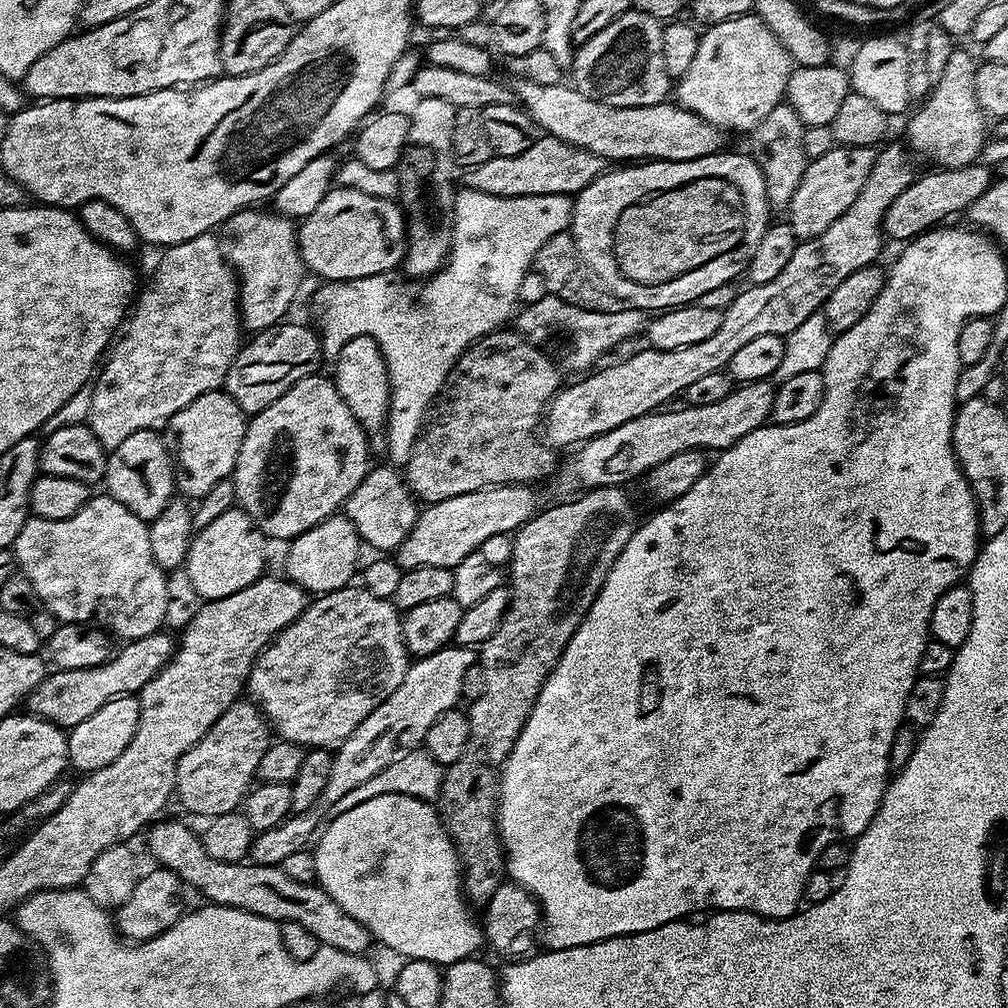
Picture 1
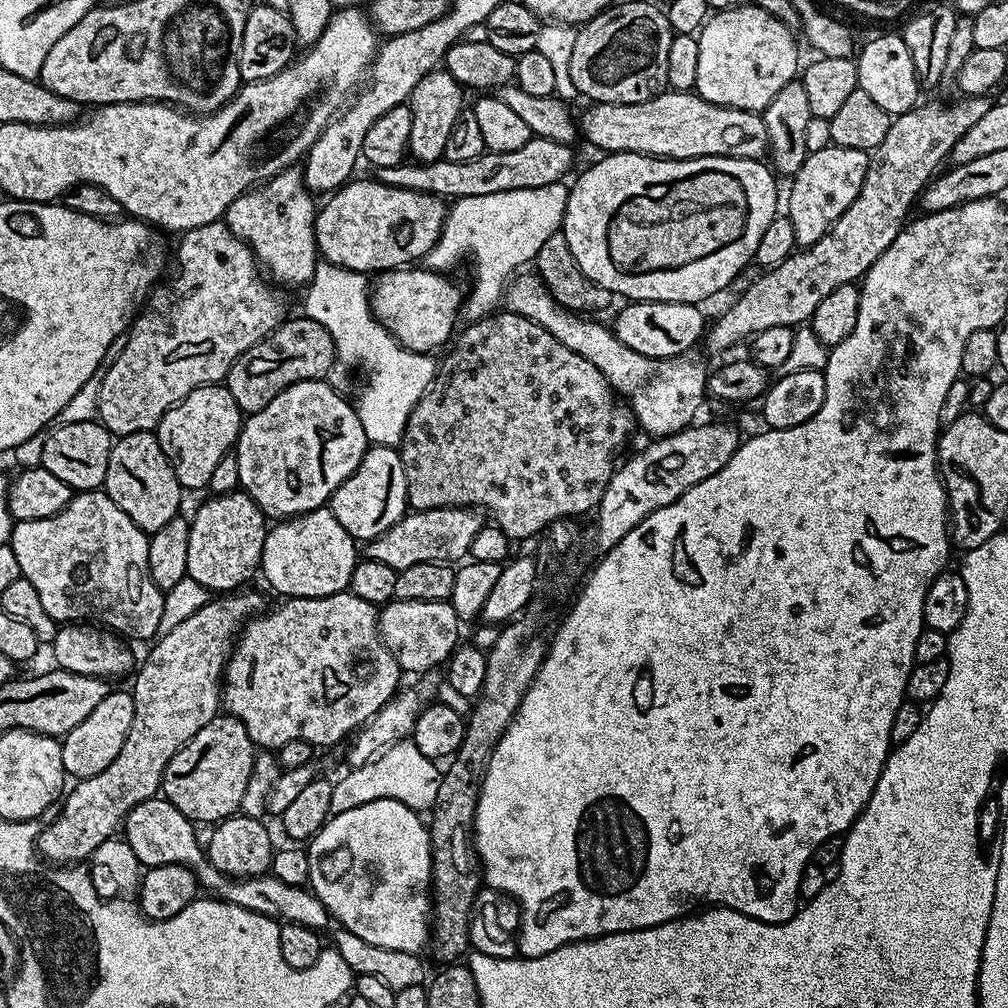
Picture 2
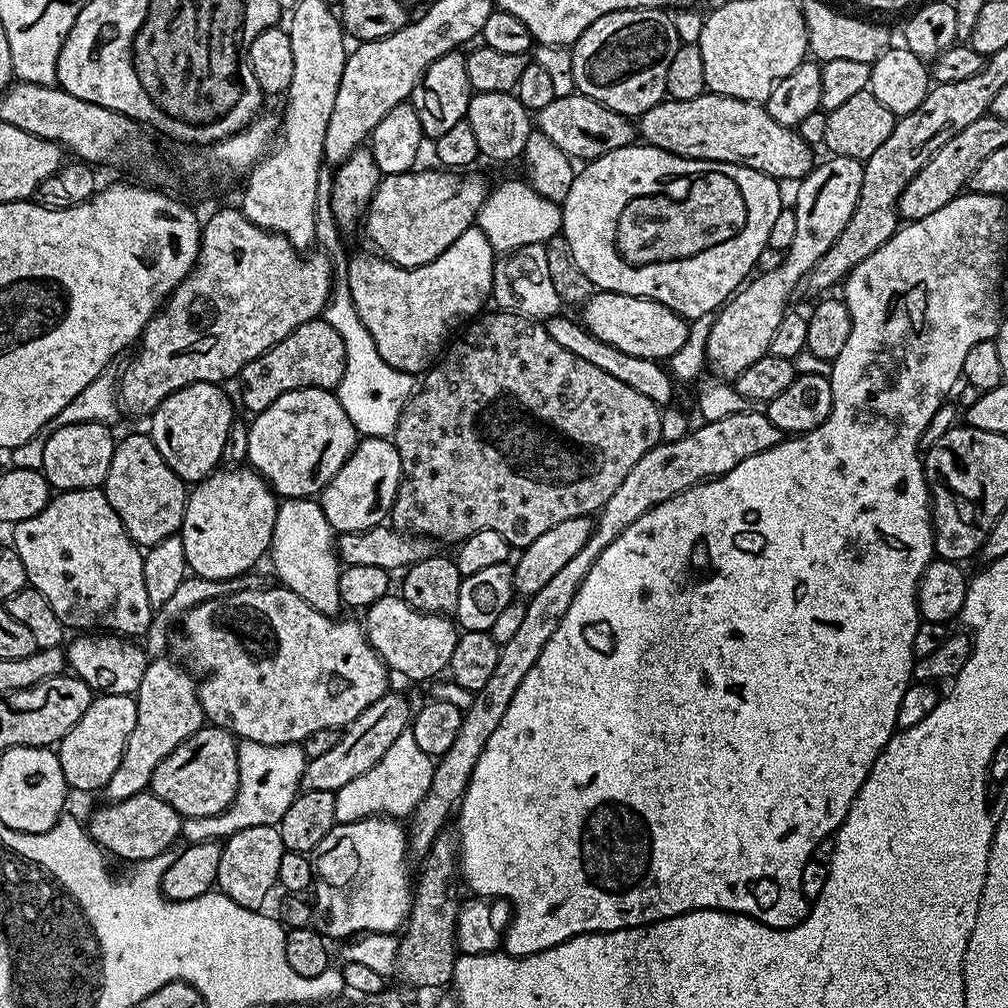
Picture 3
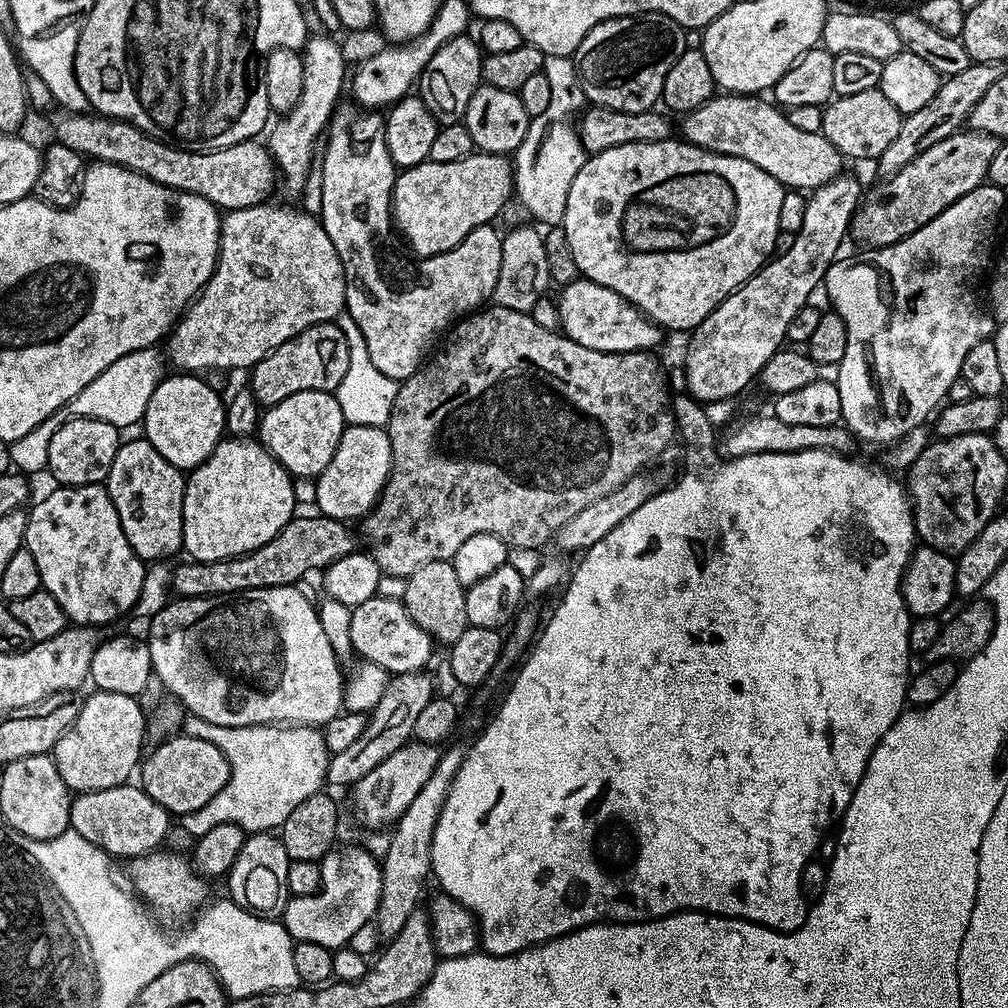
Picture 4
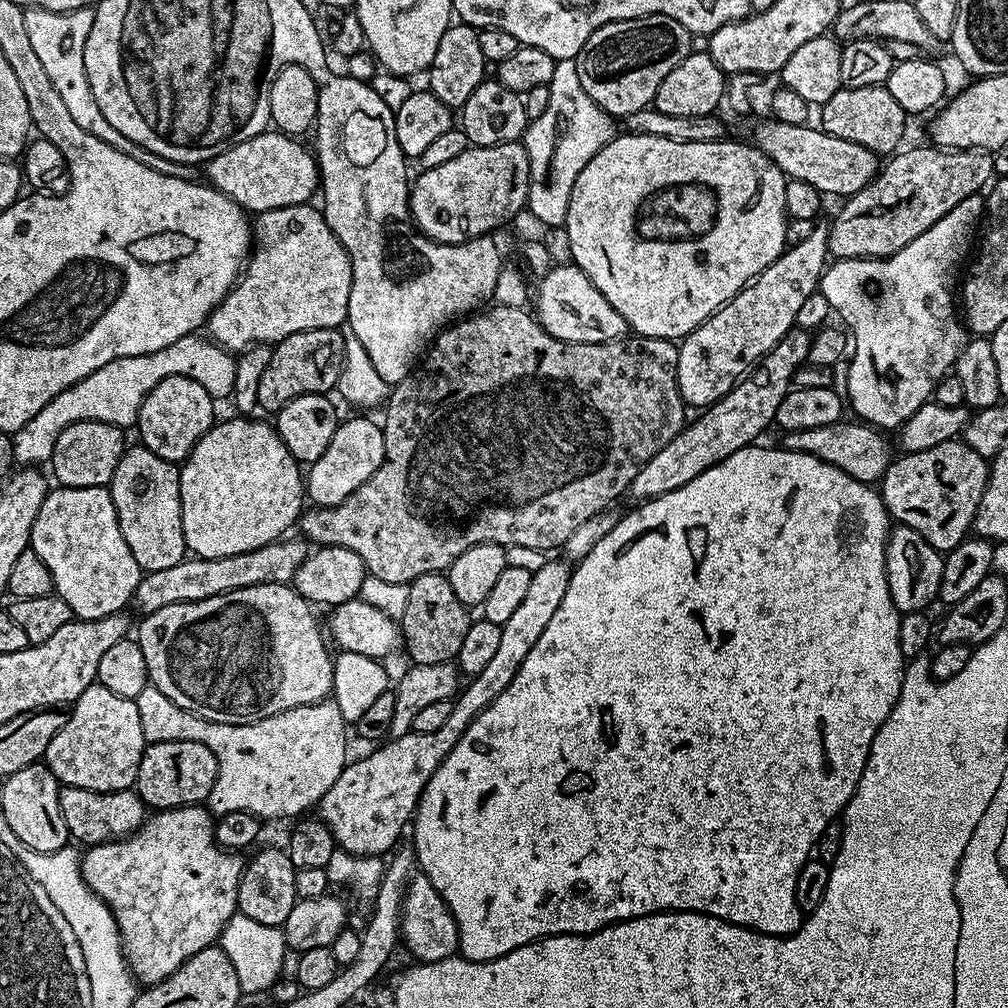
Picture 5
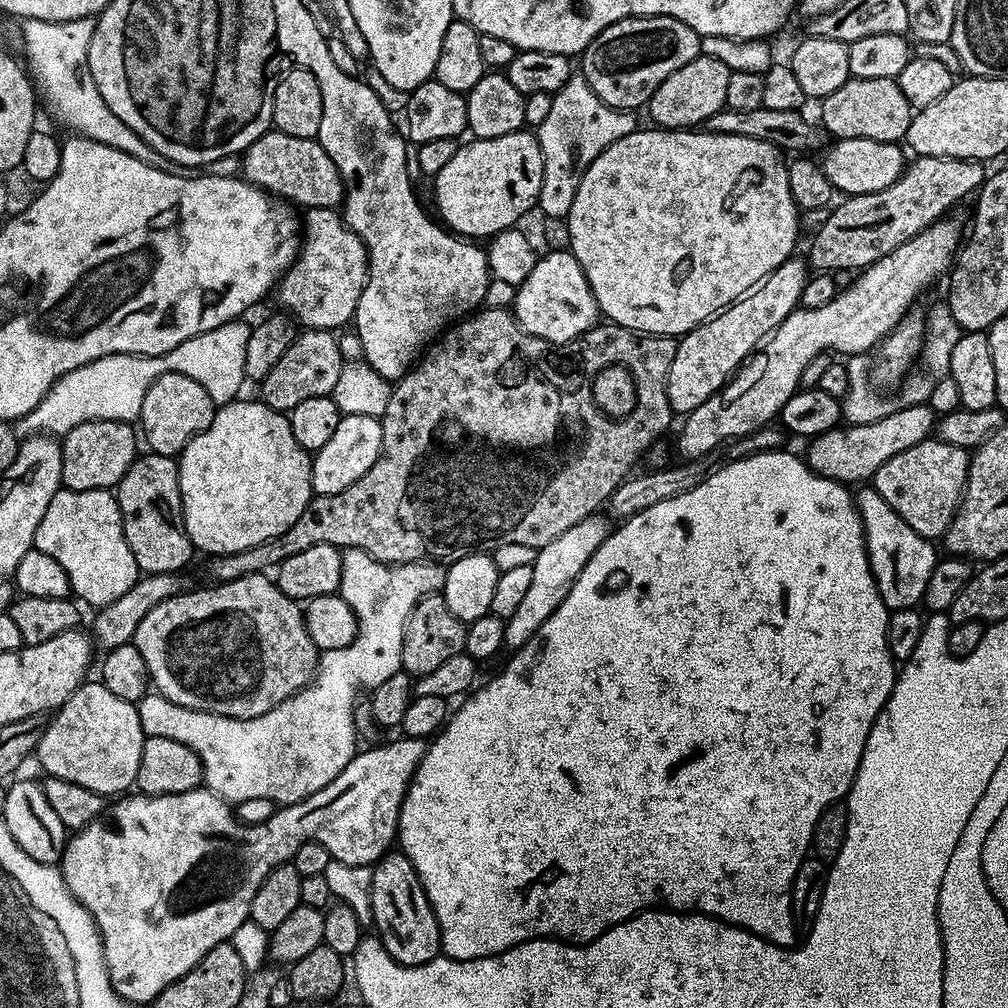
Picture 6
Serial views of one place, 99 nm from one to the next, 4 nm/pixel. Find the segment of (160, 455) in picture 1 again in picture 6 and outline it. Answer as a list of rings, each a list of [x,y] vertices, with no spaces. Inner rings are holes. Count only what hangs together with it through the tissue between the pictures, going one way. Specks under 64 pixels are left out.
[[[137,455],[136,460],[130,466],[130,470],[126,470],[126,474],[120,480],[114,492],[116,501],[120,503],[126,542],[134,554],[134,562],[138,562],[141,573],[179,573],[184,570],[180,568],[186,567],[191,562],[192,555],[194,555],[192,540],[184,528],[184,507],[180,501],[180,466],[173,457],[147,455]]]

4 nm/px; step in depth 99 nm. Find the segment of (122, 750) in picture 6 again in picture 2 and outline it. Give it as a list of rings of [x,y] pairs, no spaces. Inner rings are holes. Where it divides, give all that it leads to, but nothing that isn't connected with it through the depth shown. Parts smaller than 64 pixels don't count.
[[[109,691],[98,706],[94,706],[89,716],[78,722],[74,730],[70,730],[62,737],[62,766],[69,777],[77,781],[89,780],[94,774],[102,774],[114,758],[122,750],[122,742],[126,742],[126,734],[130,734],[130,722],[134,722],[134,698],[131,691]]]

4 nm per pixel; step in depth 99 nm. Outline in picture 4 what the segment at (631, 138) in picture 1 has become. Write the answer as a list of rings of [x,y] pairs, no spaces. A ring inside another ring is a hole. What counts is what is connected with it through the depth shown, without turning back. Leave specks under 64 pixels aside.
[[[717,94],[698,110],[683,117],[683,139],[705,148],[707,152],[746,158],[758,170],[766,170],[770,178],[788,190],[811,190],[841,175],[840,152],[824,137],[823,132],[806,134],[788,121],[787,115],[771,99],[756,94]]]

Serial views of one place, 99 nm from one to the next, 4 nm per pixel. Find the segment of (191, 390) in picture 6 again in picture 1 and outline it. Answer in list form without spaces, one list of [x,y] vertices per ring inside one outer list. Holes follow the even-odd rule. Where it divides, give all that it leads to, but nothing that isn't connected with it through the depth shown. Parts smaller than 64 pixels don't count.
[[[224,390],[202,394],[194,398],[190,406],[178,410],[178,414],[169,418],[162,430],[164,443],[172,455],[175,487],[179,491],[181,488],[185,497],[199,498],[218,482],[229,479],[236,471],[236,459],[245,427],[246,414]]]

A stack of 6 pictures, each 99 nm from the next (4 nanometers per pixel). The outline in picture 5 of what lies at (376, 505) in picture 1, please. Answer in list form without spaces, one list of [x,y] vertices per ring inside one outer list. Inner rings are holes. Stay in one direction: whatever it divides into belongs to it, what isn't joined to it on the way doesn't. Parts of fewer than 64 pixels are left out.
[[[356,414],[349,420],[341,419],[334,430],[334,438],[330,438],[330,446],[322,450],[322,458],[312,463],[306,472],[306,496],[313,505],[329,508],[354,494],[384,457],[384,429],[379,423],[367,420],[367,415]]]

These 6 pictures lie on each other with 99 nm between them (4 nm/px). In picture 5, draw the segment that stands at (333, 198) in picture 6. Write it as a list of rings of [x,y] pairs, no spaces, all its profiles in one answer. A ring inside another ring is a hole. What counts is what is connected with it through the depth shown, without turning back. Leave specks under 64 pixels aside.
[[[262,131],[254,138],[246,138],[246,142],[238,142],[234,146],[230,146],[230,150],[222,150],[222,154],[218,154],[214,159],[207,161],[207,183],[222,194],[226,194],[239,208],[243,208],[249,214],[259,214],[286,206],[307,204],[313,199],[311,196],[315,192],[317,195],[318,189],[321,187],[320,166],[317,157],[313,153],[311,156],[300,143],[299,139],[285,136],[283,132]]]

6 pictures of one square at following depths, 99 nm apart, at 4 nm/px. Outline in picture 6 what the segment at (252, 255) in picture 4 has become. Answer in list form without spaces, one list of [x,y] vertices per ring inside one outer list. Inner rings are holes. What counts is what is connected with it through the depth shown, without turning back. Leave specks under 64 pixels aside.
[[[309,208],[302,220],[302,243],[296,259],[288,271],[280,277],[278,293],[280,304],[287,315],[295,318],[305,329],[322,328],[325,330],[343,329],[344,323],[356,315],[358,298],[368,282],[368,251],[360,241],[360,236],[348,229],[344,217],[334,208]]]

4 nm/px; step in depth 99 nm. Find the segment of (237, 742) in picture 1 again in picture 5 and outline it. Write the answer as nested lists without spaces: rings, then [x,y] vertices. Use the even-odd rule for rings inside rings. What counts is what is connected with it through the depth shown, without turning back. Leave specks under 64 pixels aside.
[[[154,742],[145,747],[138,762],[134,791],[152,810],[191,808],[203,805],[207,801],[217,774],[218,762],[212,751],[202,746],[202,742]]]

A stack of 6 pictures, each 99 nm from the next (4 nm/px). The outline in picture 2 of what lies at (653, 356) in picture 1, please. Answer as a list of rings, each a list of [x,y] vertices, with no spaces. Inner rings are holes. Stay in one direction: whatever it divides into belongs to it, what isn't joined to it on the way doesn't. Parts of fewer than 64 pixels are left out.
[[[961,95],[960,100],[952,100],[949,104],[924,104],[917,103],[915,108],[909,112],[895,117],[886,130],[886,138],[878,142],[878,146],[873,148],[866,166],[866,178],[862,182],[862,190],[858,190],[858,198],[850,202],[850,206],[832,223],[832,229],[825,234],[822,239],[813,244],[801,247],[799,250],[787,256],[786,259],[777,266],[769,268],[734,302],[734,306],[724,308],[721,316],[716,321],[711,321],[706,332],[706,344],[712,352],[724,352],[727,348],[735,346],[739,340],[747,341],[762,330],[770,330],[770,326],[786,326],[795,329],[797,326],[804,326],[809,323],[818,310],[818,302],[826,298],[826,294],[831,294],[838,290],[838,286],[856,284],[878,262],[878,258],[898,238],[898,234],[906,221],[909,219],[908,211],[912,204],[917,203],[918,197],[928,184],[928,181],[937,175],[939,166],[943,160],[947,161],[952,155],[952,147],[990,110],[994,102],[991,95],[986,96],[965,96]]]

